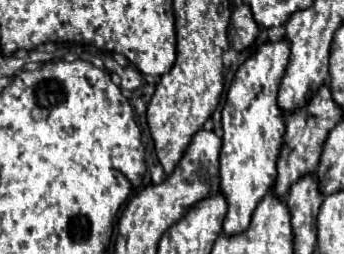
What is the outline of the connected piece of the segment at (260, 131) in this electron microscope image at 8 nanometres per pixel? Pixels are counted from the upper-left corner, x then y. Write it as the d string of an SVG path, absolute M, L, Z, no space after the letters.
M285 39L277 43L263 43L235 73L235 79L227 93L227 105L223 107L223 147L221 147L221 191L229 203L223 233L225 235L237 235L249 227L251 213L255 211L257 203L263 199L263 195L271 189L275 177L277 177L277 159L281 155L283 137L285 137L285 113L277 105L277 87L283 77L283 71L289 61L289 43Z

